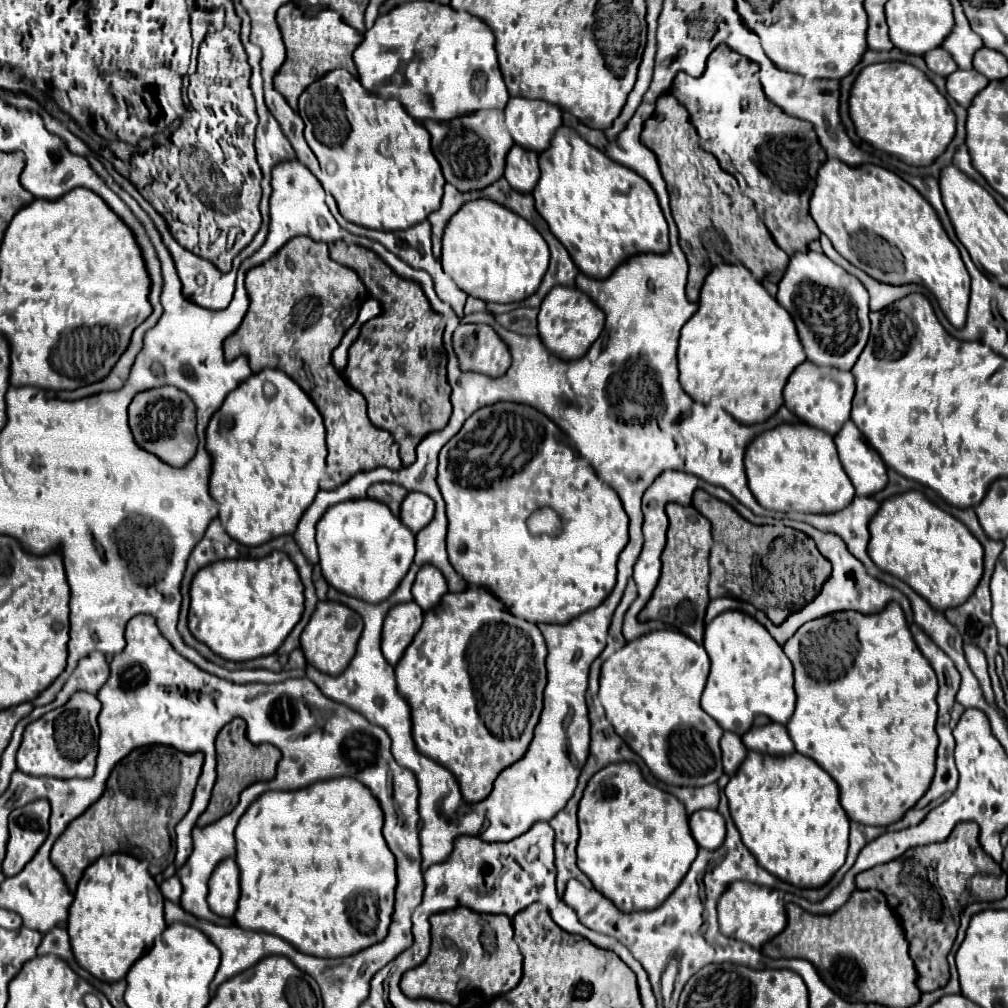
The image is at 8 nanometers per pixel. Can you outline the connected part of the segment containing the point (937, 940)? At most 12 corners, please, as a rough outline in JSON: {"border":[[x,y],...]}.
{"border":[[975,822],[865,870],[911,944],[921,992],[949,982],[963,906],[999,900],[1007,874]]}

